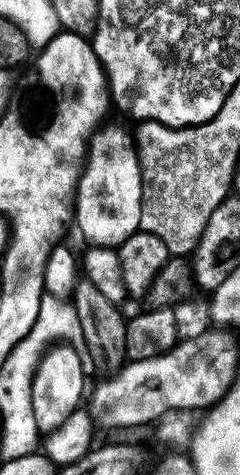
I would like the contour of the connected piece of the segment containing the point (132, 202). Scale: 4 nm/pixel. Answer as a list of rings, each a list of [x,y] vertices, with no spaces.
[[[103,128],[93,135],[89,143],[89,152],[85,172],[81,175],[81,185],[77,187],[75,199],[75,224],[86,233],[86,240],[94,247],[120,248],[141,230],[141,221],[145,215],[147,197],[147,174],[144,169],[135,170],[135,166],[119,168],[113,154],[101,154],[99,150],[107,140],[99,140]]]

